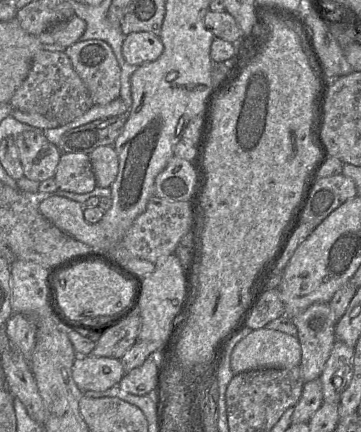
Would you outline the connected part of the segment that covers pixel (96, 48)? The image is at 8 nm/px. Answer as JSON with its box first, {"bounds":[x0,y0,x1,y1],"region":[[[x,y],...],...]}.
{"bounds":[65,39,121,105],"region":[[[98,39],[77,41],[66,47],[65,53],[86,85],[94,105],[105,105],[120,97],[121,69],[108,43]]]}

